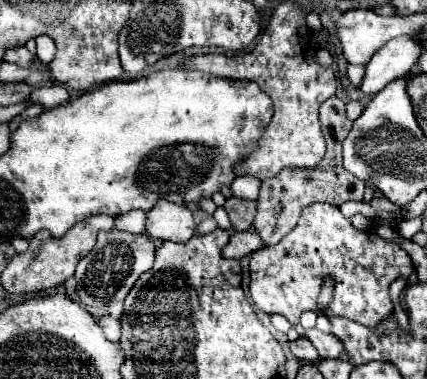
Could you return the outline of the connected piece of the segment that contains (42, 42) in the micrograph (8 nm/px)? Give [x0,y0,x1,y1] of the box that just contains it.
[36,36,56,62]

